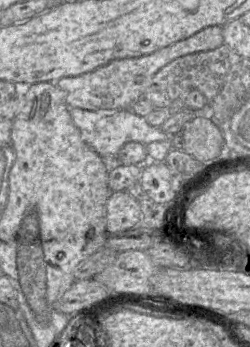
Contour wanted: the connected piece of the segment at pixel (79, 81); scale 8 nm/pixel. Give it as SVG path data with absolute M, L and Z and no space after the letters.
M208 26L186 39L158 49L153 53L140 57L115 59L91 72L79 76L63 77L56 82L56 85L66 92L66 101L69 107L91 111L128 109L132 102L143 96L149 86L149 80L162 67L176 58L214 50L222 44L224 44L222 26Z

